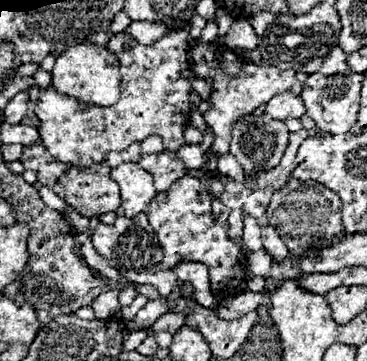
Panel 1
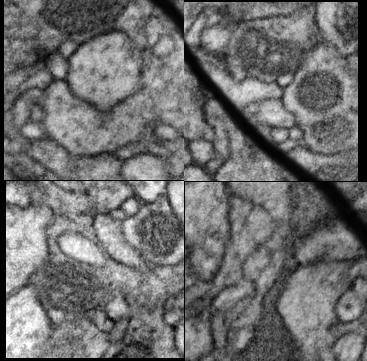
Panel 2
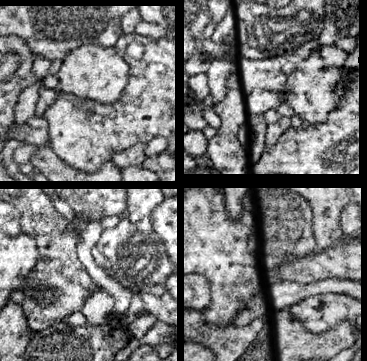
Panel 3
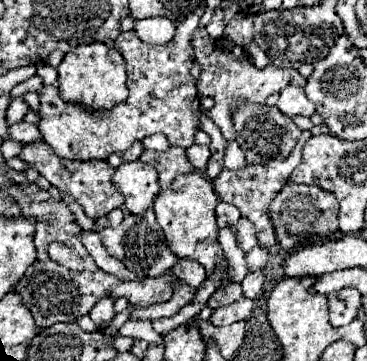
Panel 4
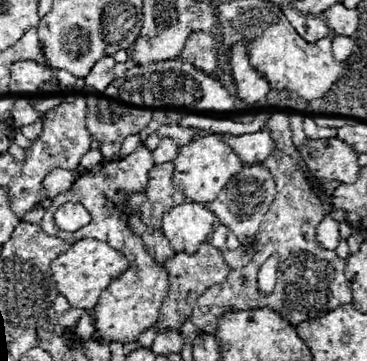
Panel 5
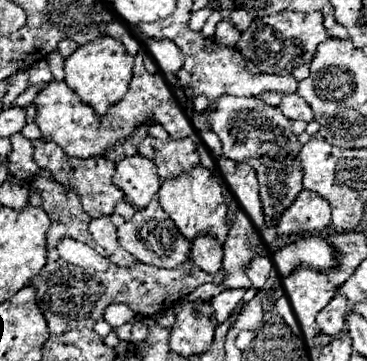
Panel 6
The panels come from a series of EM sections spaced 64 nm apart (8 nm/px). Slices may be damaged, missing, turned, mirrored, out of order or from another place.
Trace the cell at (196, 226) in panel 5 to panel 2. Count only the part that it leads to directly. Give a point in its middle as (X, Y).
(146, 174)

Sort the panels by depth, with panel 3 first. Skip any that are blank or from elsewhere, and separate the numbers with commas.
3, 1, 4, 2, 6, 5

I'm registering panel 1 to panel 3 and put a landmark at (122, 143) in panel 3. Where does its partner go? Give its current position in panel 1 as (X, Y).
(115, 141)

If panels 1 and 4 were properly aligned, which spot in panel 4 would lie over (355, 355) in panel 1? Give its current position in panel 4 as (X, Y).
(349, 358)

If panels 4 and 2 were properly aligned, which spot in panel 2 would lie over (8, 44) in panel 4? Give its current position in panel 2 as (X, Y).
(17, 39)

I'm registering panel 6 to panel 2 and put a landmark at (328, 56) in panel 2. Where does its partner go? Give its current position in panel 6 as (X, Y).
(344, 49)

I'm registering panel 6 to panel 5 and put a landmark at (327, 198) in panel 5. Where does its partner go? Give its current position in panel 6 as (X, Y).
(157, 316)

